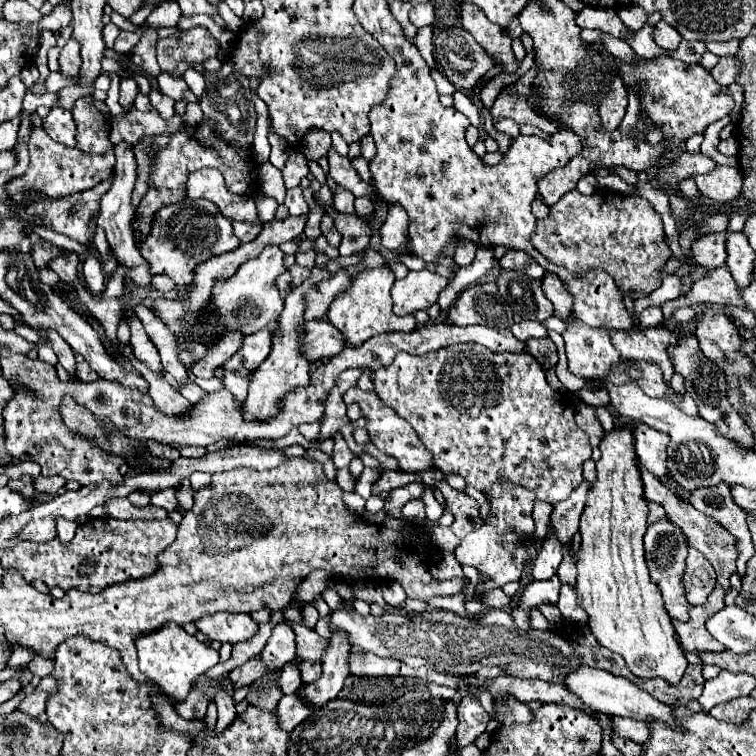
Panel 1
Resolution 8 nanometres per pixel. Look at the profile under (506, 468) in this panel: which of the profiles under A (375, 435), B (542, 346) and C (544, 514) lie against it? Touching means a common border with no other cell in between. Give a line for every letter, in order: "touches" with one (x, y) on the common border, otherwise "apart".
A: touches (409, 423)
B: touches (536, 360)
C: touches (544, 501)

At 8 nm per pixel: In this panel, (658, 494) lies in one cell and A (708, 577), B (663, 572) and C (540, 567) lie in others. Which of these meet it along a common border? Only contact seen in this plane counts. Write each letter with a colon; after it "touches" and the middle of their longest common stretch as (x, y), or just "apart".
A: touches (706, 560)
B: touches (679, 529)
C: apart

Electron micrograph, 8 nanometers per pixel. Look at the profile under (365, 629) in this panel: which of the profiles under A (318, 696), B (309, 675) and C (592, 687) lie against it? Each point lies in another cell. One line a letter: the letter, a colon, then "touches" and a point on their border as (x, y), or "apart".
A: touches (347, 636)
B: apart
C: touches (569, 672)

